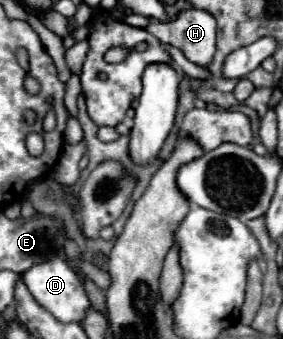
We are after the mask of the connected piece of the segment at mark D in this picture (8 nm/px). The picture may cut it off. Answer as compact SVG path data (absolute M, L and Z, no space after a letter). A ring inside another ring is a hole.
M58 257L50 259L50 261L44 261L40 265L34 265L30 267L24 275L22 275L28 291L34 295L34 299L46 309L50 311L58 321L64 321L64 323L70 323L70 321L80 321L90 305L88 301L88 295L82 287L82 281L80 277L70 269L70 265Z

